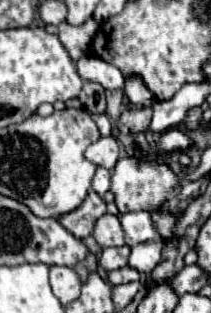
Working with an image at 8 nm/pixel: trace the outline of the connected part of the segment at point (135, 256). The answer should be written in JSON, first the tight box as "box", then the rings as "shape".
{"box":[129,241,163,273],"shape":[[[145,241],[135,245],[129,255],[129,267],[137,269],[139,273],[153,271],[153,267],[161,259],[161,249],[163,249],[161,241]]]}

